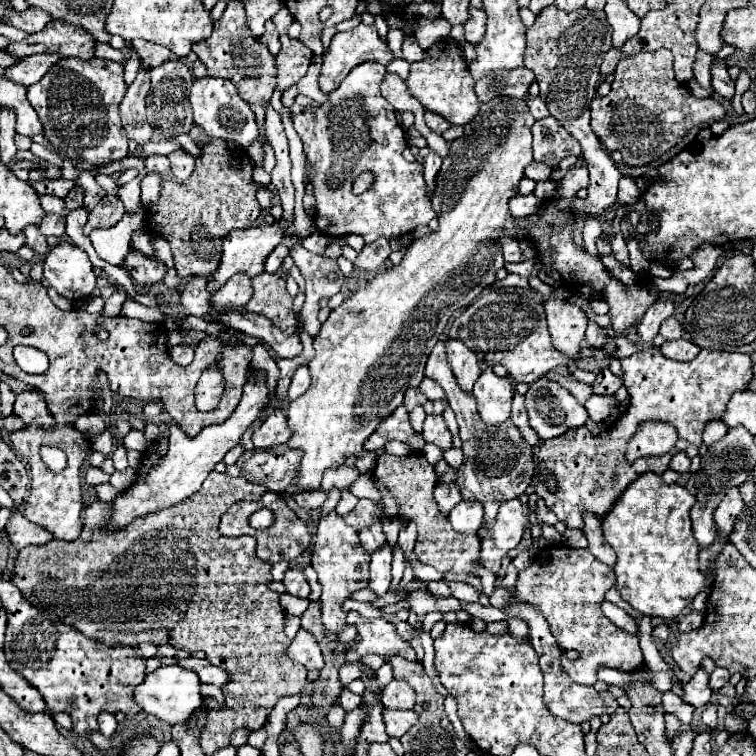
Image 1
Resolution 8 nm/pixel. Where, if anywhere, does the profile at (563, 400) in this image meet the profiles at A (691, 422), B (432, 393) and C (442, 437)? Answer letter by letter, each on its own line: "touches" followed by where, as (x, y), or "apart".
A: touches (562, 434)
B: apart
C: apart

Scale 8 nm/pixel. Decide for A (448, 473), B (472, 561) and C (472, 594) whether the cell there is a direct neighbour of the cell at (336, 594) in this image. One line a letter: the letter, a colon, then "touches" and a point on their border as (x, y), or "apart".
A: apart
B: touches (349, 525)
C: apart

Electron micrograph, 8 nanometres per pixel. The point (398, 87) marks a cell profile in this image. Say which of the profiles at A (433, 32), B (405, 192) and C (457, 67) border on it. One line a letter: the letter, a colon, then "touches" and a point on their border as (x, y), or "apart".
A: apart
B: touches (383, 95)
C: touches (413, 95)

